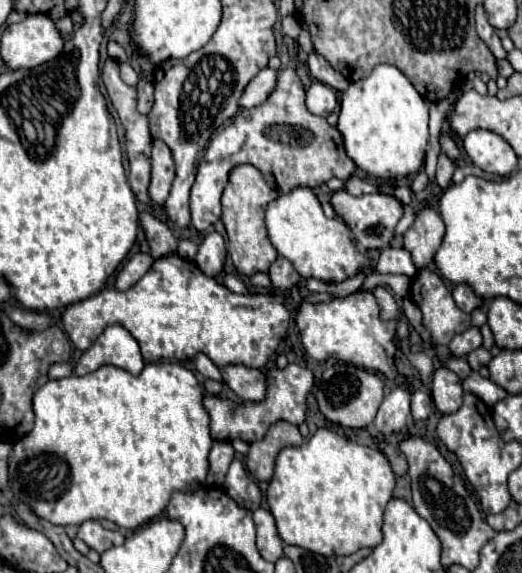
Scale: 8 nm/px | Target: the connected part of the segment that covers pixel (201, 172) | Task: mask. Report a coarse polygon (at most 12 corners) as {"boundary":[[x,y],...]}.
{"boundary":[[292,68],[206,148],[192,224],[220,218],[234,164],[286,194],[356,170]]}

